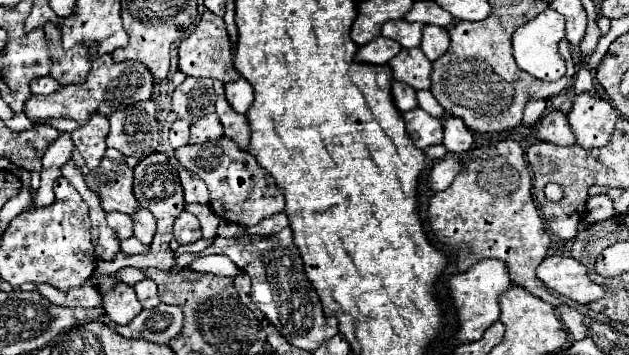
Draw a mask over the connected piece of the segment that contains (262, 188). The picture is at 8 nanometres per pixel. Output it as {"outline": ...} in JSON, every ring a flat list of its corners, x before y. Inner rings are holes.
{"outline":[[220,137,216,143,184,145,176,149,176,159,188,167,188,171,204,179,210,191,210,209,224,221,248,227,284,211,284,193,278,189,272,175,264,171,248,151,236,149,236,143,228,137]]}

